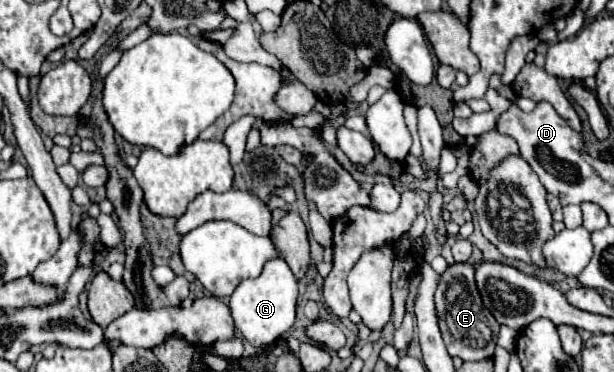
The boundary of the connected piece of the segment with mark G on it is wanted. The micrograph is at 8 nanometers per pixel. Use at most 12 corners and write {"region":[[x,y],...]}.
{"region":[[282,257],[228,307],[254,347],[292,329],[298,283]]}

